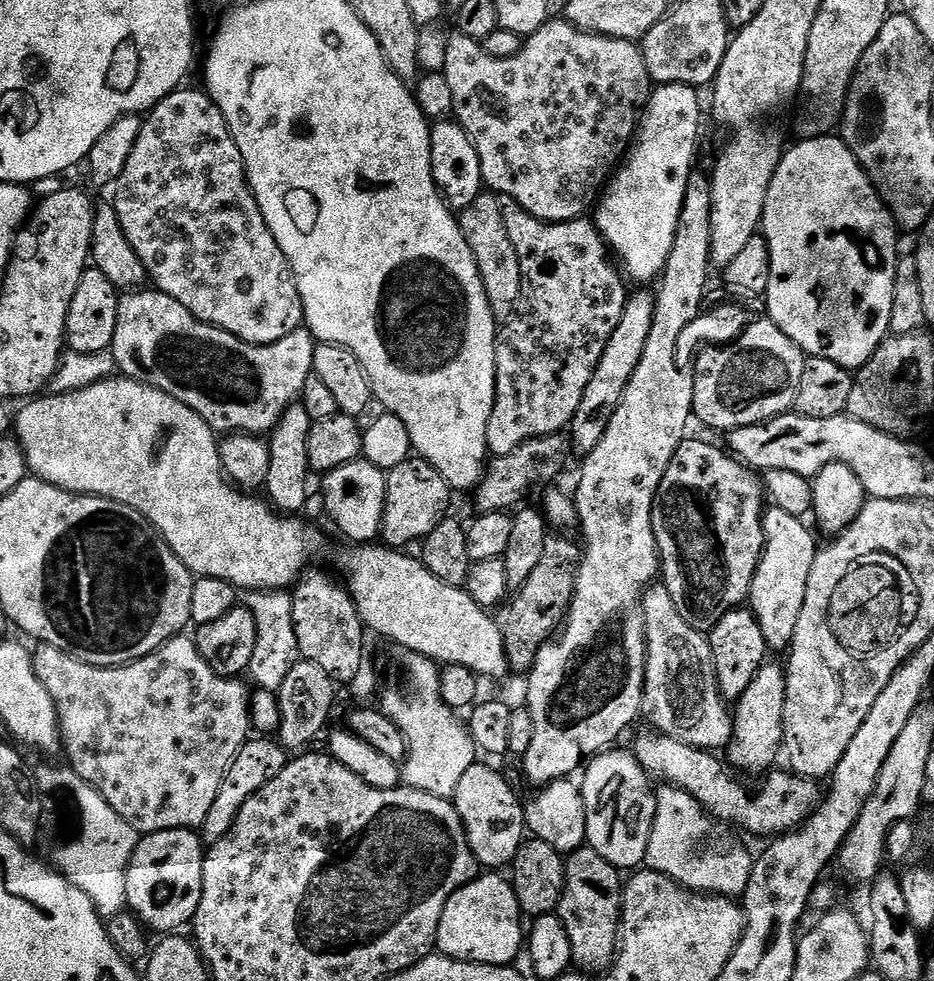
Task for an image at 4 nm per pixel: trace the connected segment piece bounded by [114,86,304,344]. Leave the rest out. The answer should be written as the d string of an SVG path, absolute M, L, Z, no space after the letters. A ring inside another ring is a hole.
M184 86L171 92L161 104L152 109L147 119L141 123L138 142L134 144L134 150L130 154L130 162L126 162L126 170L122 170L120 179L114 188L116 191L114 207L118 214L118 222L122 222L122 230L130 246L134 246L134 254L138 254L147 279L153 280L156 283L153 285L159 291L174 298L174 302L182 302L182 306L186 306L186 310L190 310L190 314L194 314L194 318L198 318L203 324L226 330L234 334L234 338L247 344L273 344L286 338L286 334L290 334L304 324L304 307L302 298L298 294L296 280L292 276L292 267L288 265L286 254L282 254L282 246L278 246L274 234L270 234L270 226L266 226L266 218L262 218L262 210L258 206L256 195L252 193L252 188L248 185L248 172L244 168L242 154L230 134L222 110L218 110L218 106L208 97L207 91L195 92L194 89L188 87Z

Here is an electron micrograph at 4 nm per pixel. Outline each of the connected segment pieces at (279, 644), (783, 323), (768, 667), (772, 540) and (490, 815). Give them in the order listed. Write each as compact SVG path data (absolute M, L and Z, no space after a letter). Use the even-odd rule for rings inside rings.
M284 590L278 592L249 591L243 595L242 604L254 615L256 630L254 657L251 658L248 671L249 679L251 677L259 689L277 692L289 672L302 658L298 650L298 638L294 632L291 595Z
M836 134L826 136L815 136L809 140L801 139L800 144L796 144L787 149L780 157L780 165L770 182L770 190L766 194L764 203L764 218L762 221L762 235L768 241L768 253L770 254L770 282L766 293L768 300L767 319L772 320L792 339L799 348L808 356L826 358L838 366L849 370L859 370L866 362L880 349L883 340L887 340L890 335L890 314L894 310L894 286L896 285L896 232L897 225L892 219L892 213L888 210L888 205L880 198L880 193L876 191L876 185L866 174L864 167L854 158L854 154L846 146L843 138Z
M773 662L765 663L758 670L754 682L750 682L749 689L740 700L735 701L732 716L732 743L726 749L726 760L737 773L760 772L764 774L773 767L776 759L781 759L784 747L784 707L786 706L786 672Z
M775 506L769 507L764 514L764 553L752 579L748 600L750 610L756 615L758 626L762 626L762 634L772 650L787 649L791 645L806 602L808 579L816 561L818 543L804 523L801 517L786 514L786 510Z
M474 763L462 776L462 782L458 782L454 803L476 855L477 865L484 867L485 864L488 870L507 869L520 847L526 843L524 804L519 794L512 789L511 782L490 765Z

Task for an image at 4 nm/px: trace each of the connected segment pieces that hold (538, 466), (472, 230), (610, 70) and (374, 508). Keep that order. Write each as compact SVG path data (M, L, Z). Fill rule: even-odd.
M567 435L543 436L526 442L505 456L497 456L487 465L483 480L478 485L476 512L508 512L516 510L539 484L551 485L564 472L568 459L574 456L574 445Z
M482 194L474 198L474 202L459 213L458 219L462 234L466 242L470 242L470 250L478 262L478 270L486 286L486 298L490 302L492 313L497 321L507 322L516 315L521 301L522 270L518 254L514 250L514 242L510 242L510 234L506 234L506 218L502 218L500 196Z
M563 18L549 19L547 24L541 26L535 34L523 41L518 55L510 58L488 56L482 51L481 45L468 36L460 36L459 39L456 39L457 41L455 39L449 39L448 67L444 69L442 75L446 78L446 82L450 82L450 94L454 94L452 111L455 119L464 127L480 155L482 178L485 185L493 193L514 198L514 202L518 202L518 206L522 206L534 218L547 223L557 224L567 220L581 219L587 213L584 211L588 207L589 211L597 203L598 197L603 193L610 177L627 157L636 130L640 126L640 117L643 116L644 110L648 106L648 100L653 94L654 85L646 70L641 45L630 40L597 36L595 32L581 32Z
M365 458L351 460L346 466L336 467L323 475L322 491L326 498L327 517L356 544L375 541L381 533L387 496L387 475Z

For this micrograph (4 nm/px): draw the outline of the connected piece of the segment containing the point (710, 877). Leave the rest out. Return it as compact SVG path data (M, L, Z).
M664 786L656 793L656 821L648 847L647 867L666 874L693 892L729 898L743 897L752 883L753 853L744 848L728 848L725 852L703 852L700 847L708 836L709 817L700 803L681 788Z

